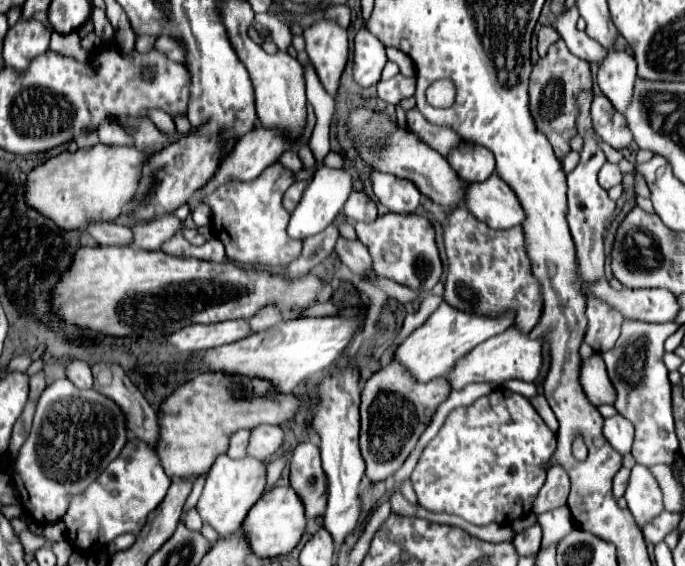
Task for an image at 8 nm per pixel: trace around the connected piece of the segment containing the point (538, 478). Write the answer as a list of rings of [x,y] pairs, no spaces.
[[[498,388],[488,396],[478,398],[466,408],[456,408],[446,416],[440,432],[424,448],[414,472],[412,484],[418,496],[418,504],[432,512],[456,514],[470,524],[510,524],[516,518],[524,518],[532,510],[532,502],[544,486],[546,472],[544,462],[556,450],[556,436],[532,408],[530,400],[510,390]]]

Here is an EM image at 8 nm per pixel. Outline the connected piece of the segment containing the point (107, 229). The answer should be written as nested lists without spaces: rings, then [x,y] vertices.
[[[94,222],[94,224],[86,226],[86,230],[102,246],[132,246],[130,226],[110,224],[110,222]]]

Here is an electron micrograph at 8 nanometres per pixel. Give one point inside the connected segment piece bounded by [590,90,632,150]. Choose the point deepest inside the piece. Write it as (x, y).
(608, 122)

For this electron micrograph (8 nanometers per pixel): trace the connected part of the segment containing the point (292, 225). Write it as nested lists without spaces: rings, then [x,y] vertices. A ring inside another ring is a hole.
[[[322,166],[322,168],[314,174],[312,182],[308,184],[308,188],[306,188],[304,194],[302,194],[302,200],[298,202],[296,210],[292,212],[290,222],[288,222],[288,234],[290,234],[292,238],[302,240],[302,238],[308,238],[308,236],[312,236],[312,234],[322,232],[322,230],[338,216],[338,212],[342,210],[342,206],[344,206],[344,202],[348,200],[350,192],[352,192],[352,176],[350,176],[350,172]]]

